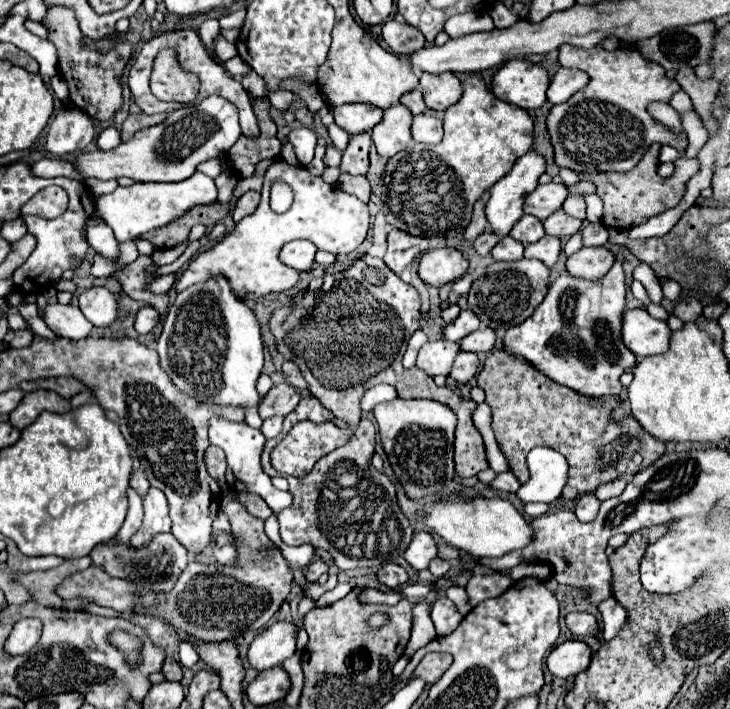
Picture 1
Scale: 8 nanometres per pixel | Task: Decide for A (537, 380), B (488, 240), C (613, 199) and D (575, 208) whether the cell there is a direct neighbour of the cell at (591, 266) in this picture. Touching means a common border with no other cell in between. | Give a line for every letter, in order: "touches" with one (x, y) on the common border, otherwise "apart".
A: apart
B: apart
C: apart
D: apart

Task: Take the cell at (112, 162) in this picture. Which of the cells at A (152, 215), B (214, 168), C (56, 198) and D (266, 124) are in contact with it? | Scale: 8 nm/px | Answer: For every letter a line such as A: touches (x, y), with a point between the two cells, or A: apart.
A: touches (166, 182)
B: touches (206, 160)
C: apart
D: touches (232, 146)

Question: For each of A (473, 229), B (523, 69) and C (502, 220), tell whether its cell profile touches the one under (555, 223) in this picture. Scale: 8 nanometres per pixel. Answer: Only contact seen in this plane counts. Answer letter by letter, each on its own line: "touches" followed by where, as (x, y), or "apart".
A: apart
B: apart
C: apart

